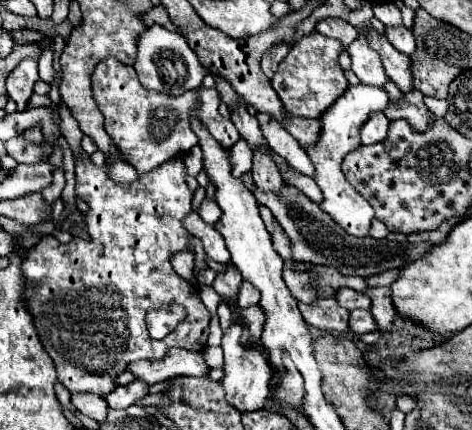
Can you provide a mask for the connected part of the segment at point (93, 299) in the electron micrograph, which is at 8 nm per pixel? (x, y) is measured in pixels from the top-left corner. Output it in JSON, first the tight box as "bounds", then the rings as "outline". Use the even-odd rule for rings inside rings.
{"bounds":[22,150,210,398],"outline":[[[82,150],[80,158],[76,158],[76,196],[86,200],[90,208],[84,214],[88,240],[74,236],[70,242],[60,244],[56,238],[44,236],[30,248],[28,258],[22,262],[22,274],[26,278],[24,304],[32,314],[44,350],[56,366],[58,380],[70,392],[94,392],[104,398],[116,388],[114,378],[136,360],[160,360],[168,348],[174,346],[194,352],[204,350],[210,334],[210,314],[194,286],[180,278],[170,264],[172,254],[190,250],[188,240],[192,238],[186,228],[182,228],[182,218],[192,212],[192,192],[186,186],[184,158],[166,160],[166,164],[160,164],[152,172],[140,174],[132,184],[116,184],[108,178],[108,164],[92,164],[90,156]],[[166,304],[184,306],[188,316],[166,338],[152,340],[144,322],[146,312]]]}

